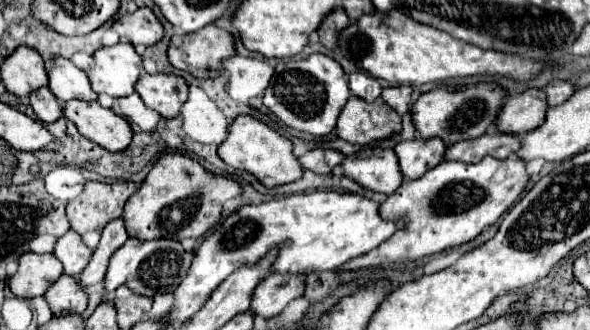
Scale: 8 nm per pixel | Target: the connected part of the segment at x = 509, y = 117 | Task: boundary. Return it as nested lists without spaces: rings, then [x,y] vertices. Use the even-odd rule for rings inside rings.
[[[526,89],[520,95],[512,95],[506,99],[496,125],[502,133],[528,133],[544,123],[548,111],[546,93],[542,89]]]

